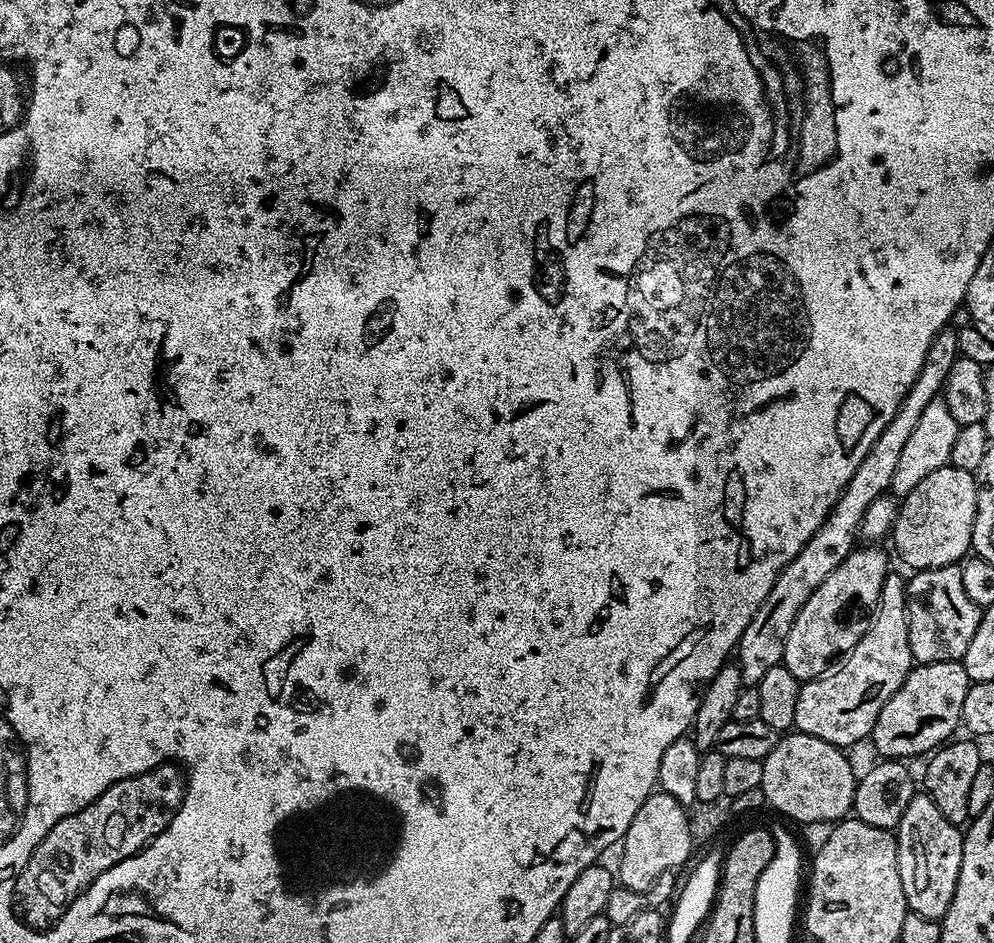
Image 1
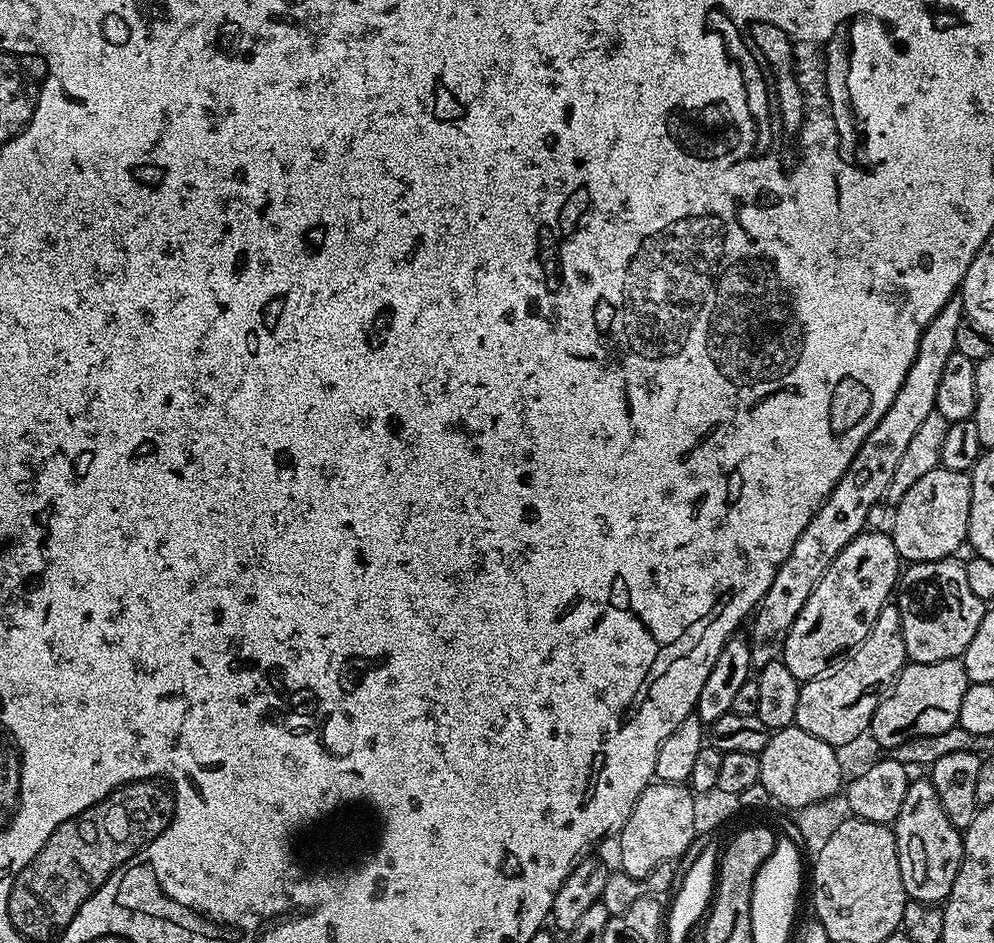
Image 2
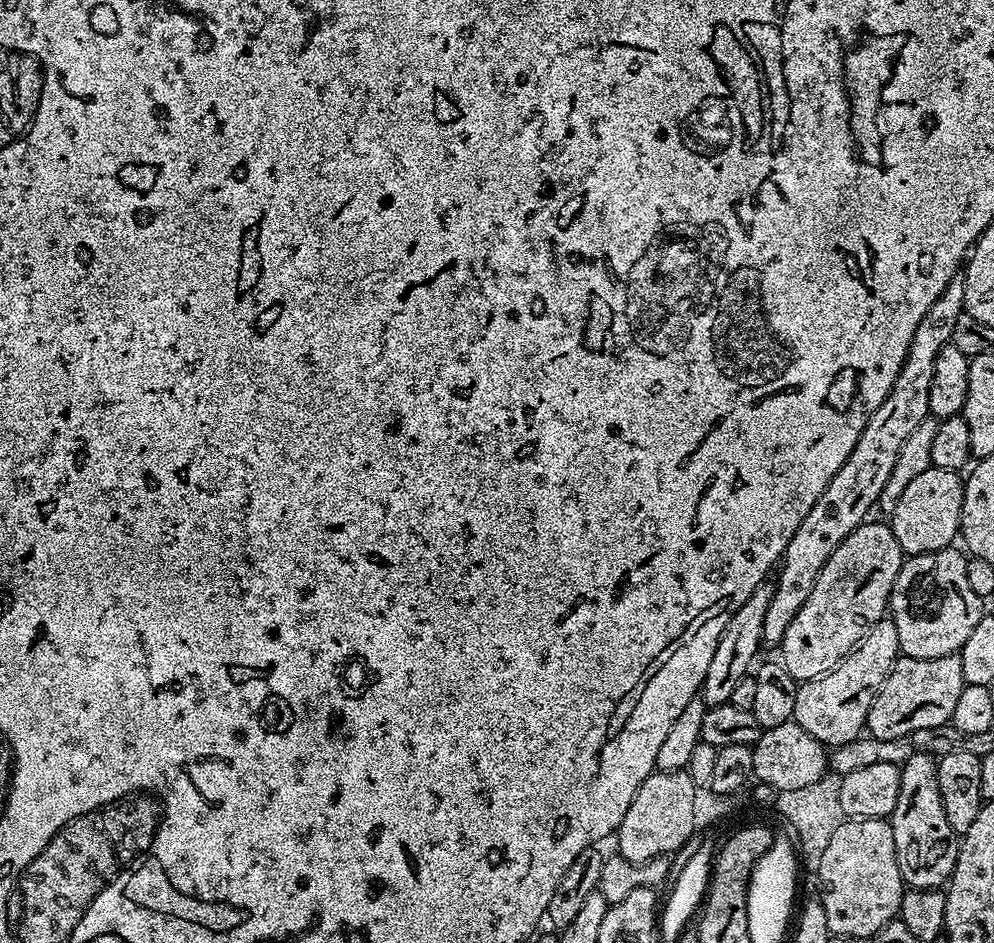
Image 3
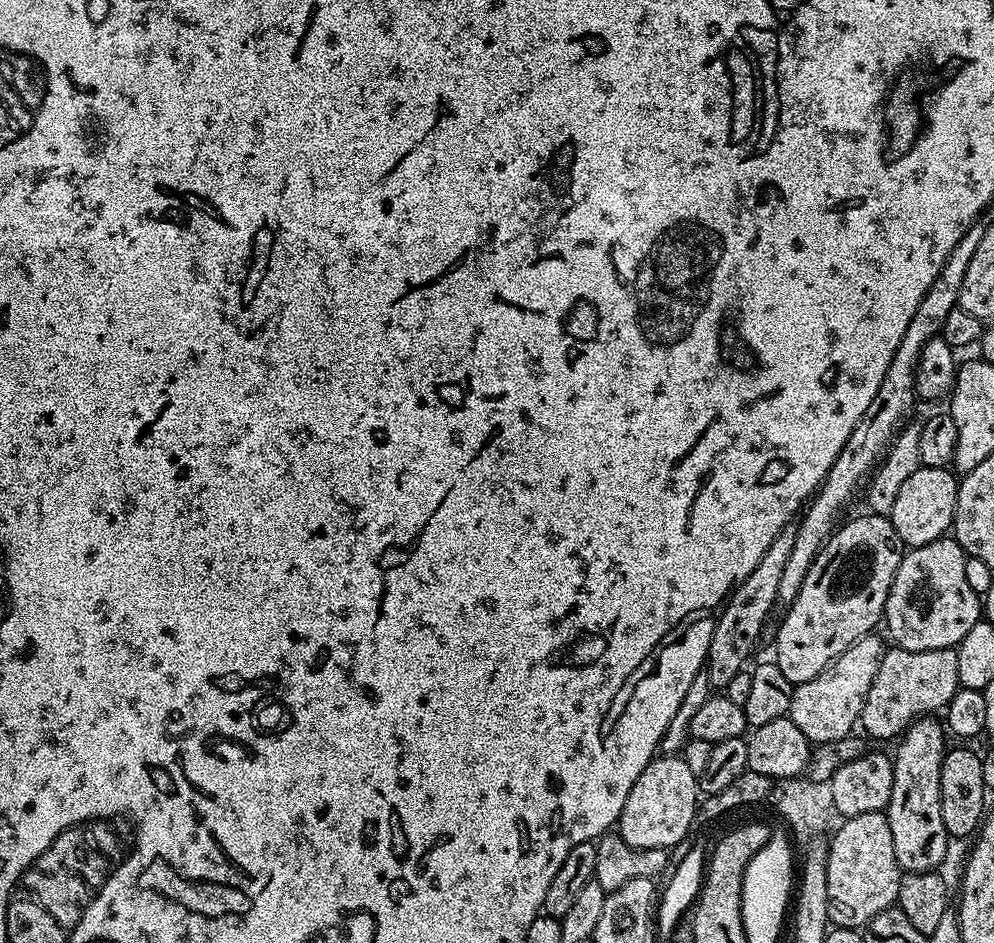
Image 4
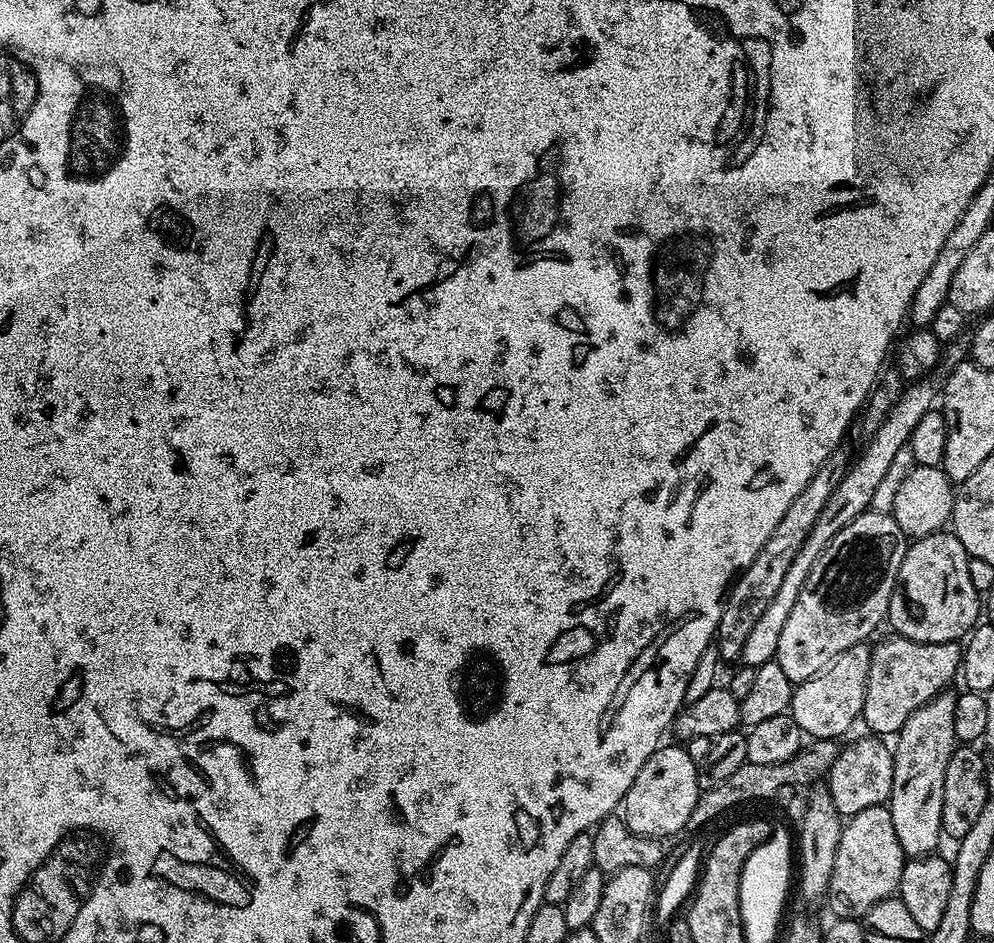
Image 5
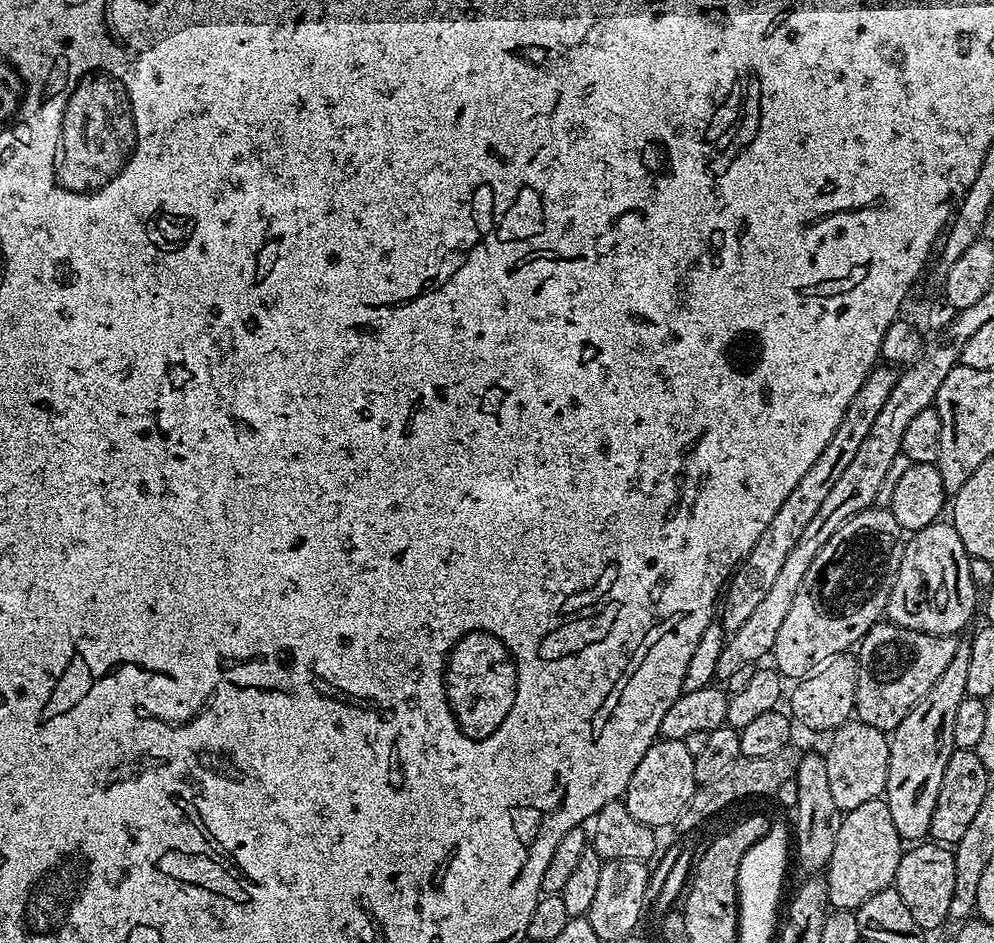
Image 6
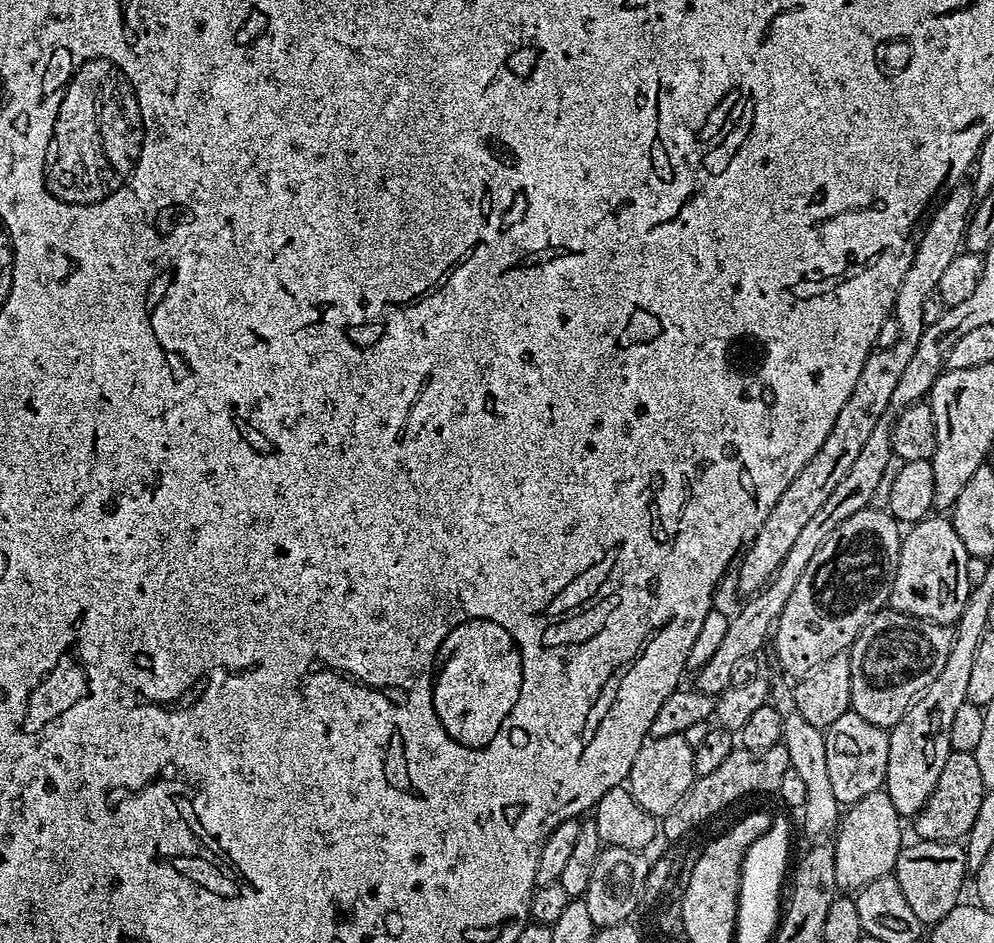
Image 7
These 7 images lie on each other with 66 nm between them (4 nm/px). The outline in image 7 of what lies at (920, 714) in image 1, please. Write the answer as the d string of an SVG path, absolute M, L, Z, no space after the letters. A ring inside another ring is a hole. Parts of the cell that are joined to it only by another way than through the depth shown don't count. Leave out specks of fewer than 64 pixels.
M891 606L875 612L848 652L851 711L866 718L866 722L874 722L874 726L892 729L946 666L952 634L949 625L897 612Z

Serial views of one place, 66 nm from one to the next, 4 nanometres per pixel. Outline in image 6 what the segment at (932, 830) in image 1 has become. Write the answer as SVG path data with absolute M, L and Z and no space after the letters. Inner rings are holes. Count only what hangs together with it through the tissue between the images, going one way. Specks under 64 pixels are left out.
M957 643L954 658L950 658L950 666L942 670L942 678L930 686L927 694L912 707L910 714L906 714L906 718L902 718L900 725L890 733L884 796L901 841L920 842L930 833L934 806L938 806L938 790L942 790L942 774L946 774L946 762L950 762L950 754L956 748L954 717L958 705L968 695L966 677L970 667L970 648L971 643Z

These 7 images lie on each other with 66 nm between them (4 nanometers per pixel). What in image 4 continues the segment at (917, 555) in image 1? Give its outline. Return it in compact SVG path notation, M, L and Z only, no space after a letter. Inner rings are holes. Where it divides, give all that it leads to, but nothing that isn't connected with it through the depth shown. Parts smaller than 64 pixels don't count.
M921 466L902 482L894 508L890 515L900 543L908 548L926 546L926 542L940 539L951 529L956 513L956 495L960 489L958 476L948 468L925 468Z

